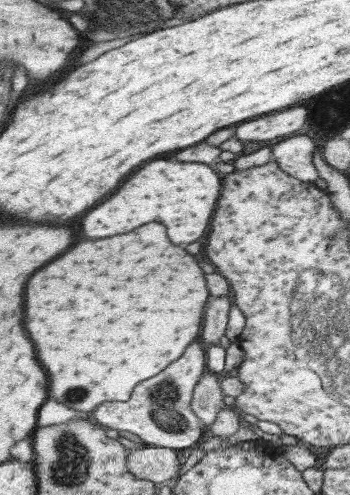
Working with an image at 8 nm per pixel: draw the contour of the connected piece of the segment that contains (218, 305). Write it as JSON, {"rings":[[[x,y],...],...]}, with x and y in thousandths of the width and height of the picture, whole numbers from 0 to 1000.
{"rings":[[[646,596],[611,604],[583,632],[589,640],[583,640],[583,657],[577,657],[577,689],[594,701],[626,697],[629,685],[640,681],[646,665],[651,665],[651,630],[657,628],[660,604],[660,598]]]}

